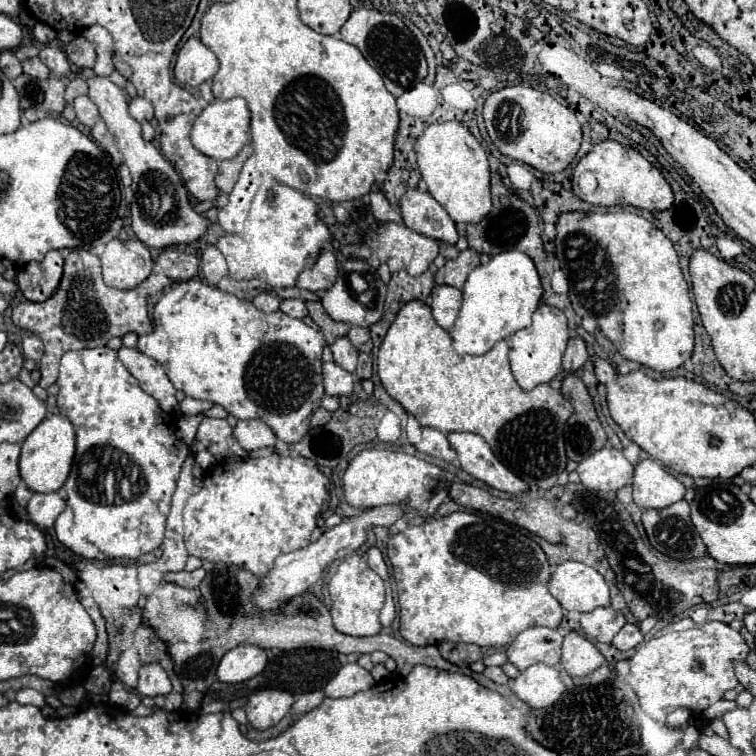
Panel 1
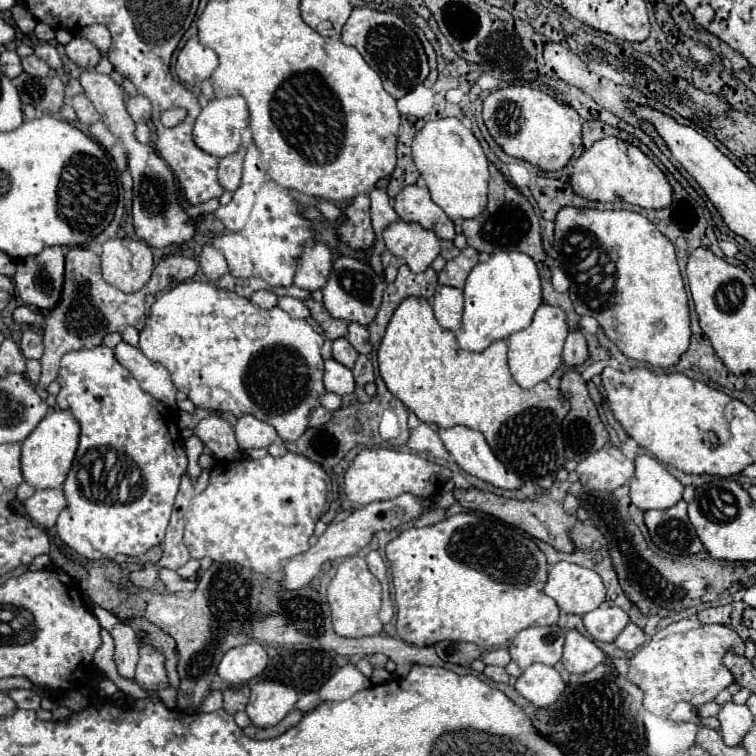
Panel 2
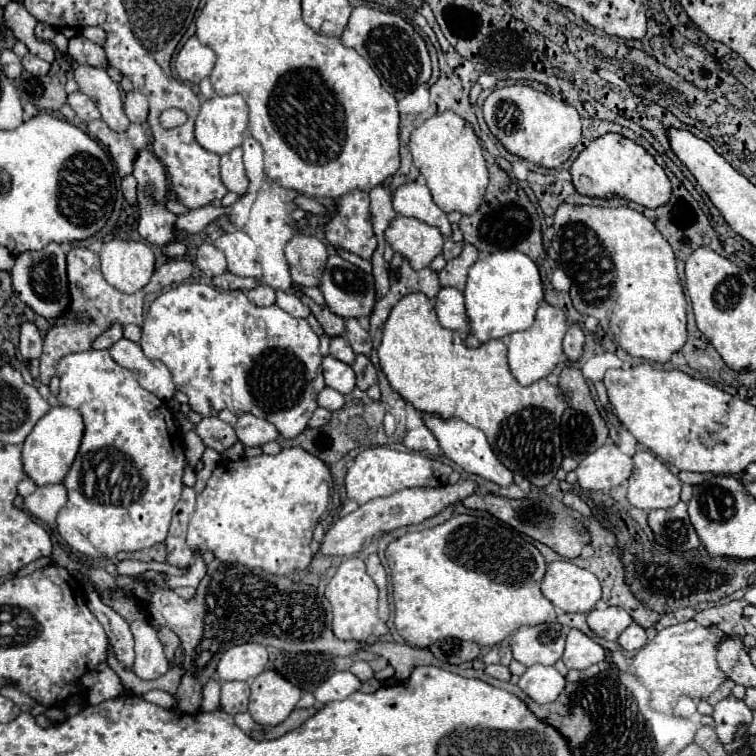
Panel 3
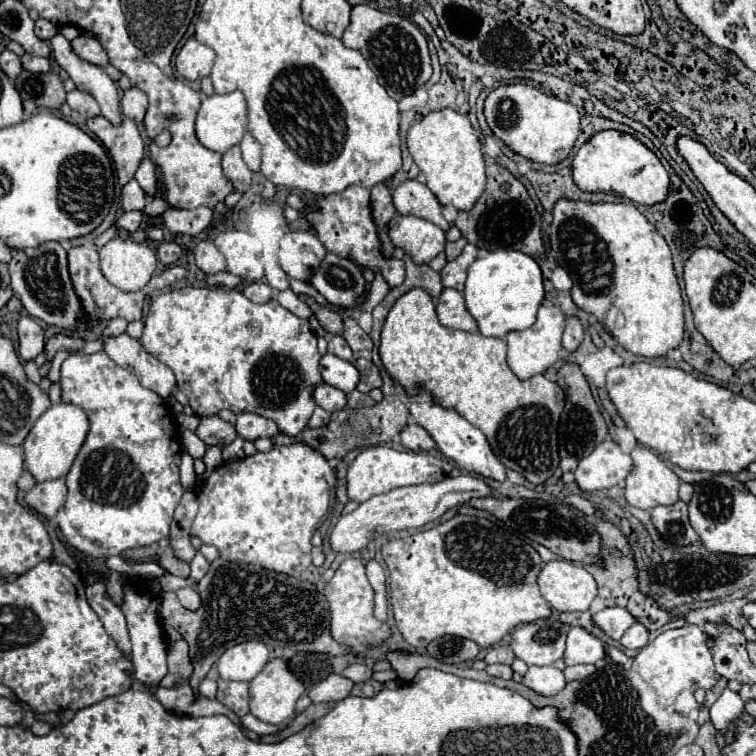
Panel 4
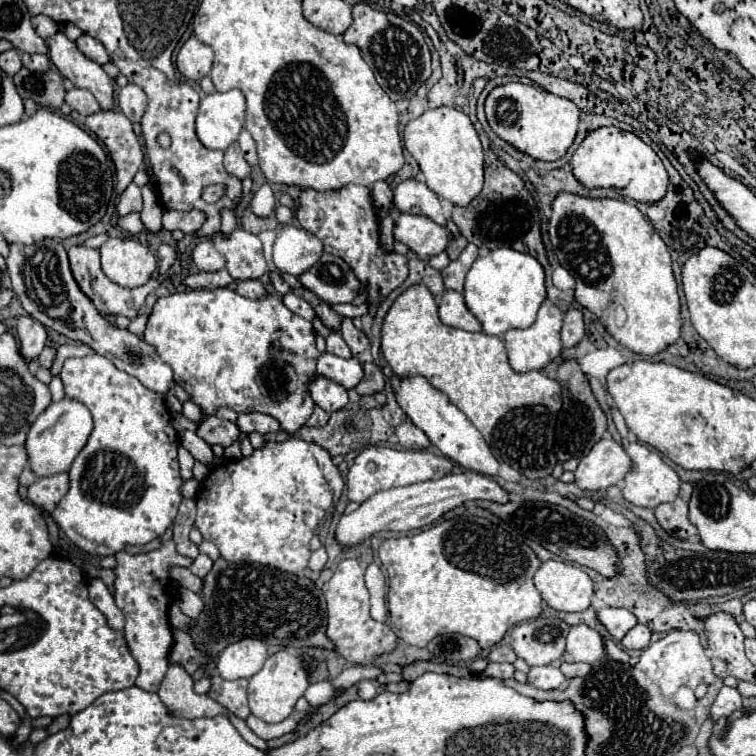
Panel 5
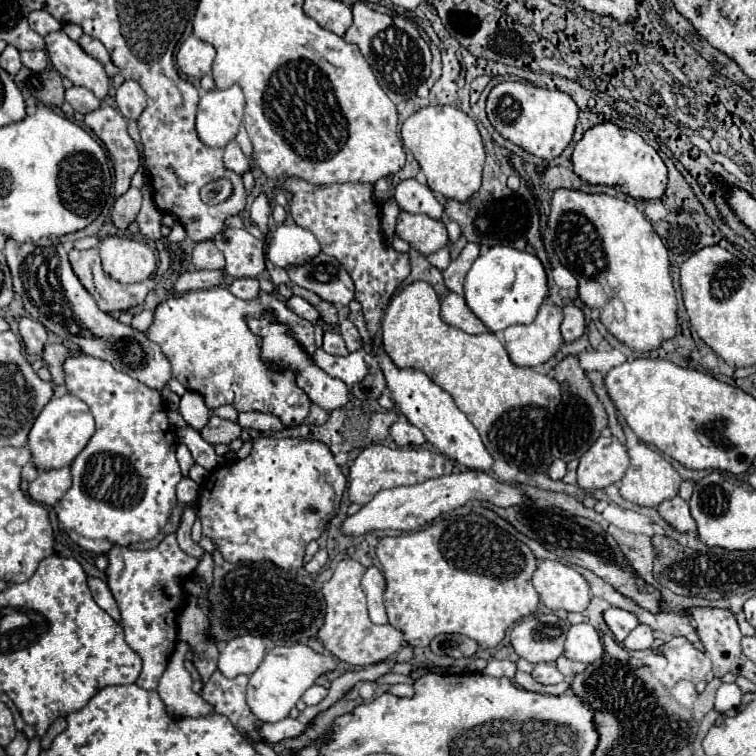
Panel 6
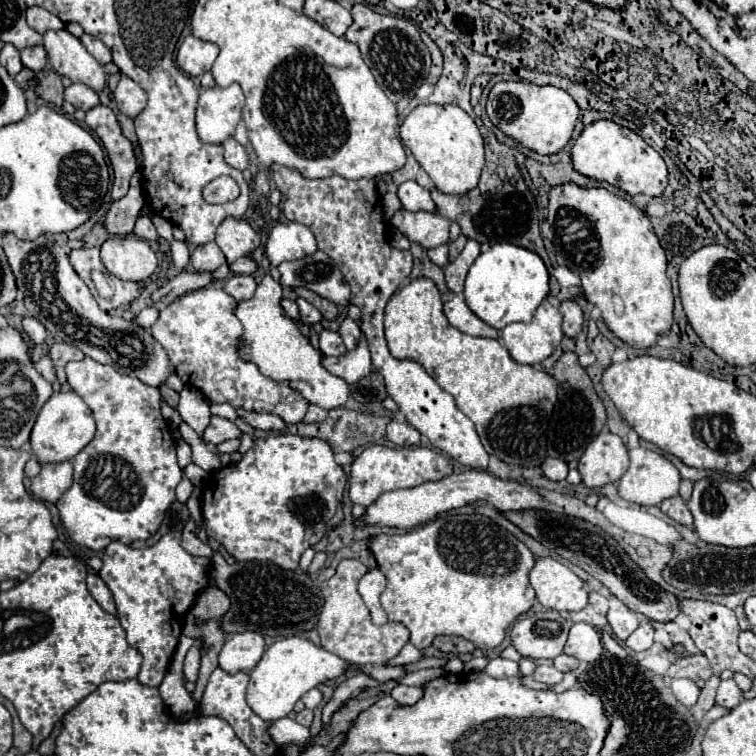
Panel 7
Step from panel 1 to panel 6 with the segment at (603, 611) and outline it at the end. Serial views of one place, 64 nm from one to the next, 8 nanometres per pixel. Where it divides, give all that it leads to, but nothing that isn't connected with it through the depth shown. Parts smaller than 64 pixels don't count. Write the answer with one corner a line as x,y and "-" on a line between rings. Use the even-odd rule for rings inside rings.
610,606
610,608
604,612
604,620
606,620
608,628
612,630
612,634
614,634
614,638
616,638
618,642
622,642
622,640
640,624
638,618
636,618
632,612
622,610
622,608
618,608
618,606

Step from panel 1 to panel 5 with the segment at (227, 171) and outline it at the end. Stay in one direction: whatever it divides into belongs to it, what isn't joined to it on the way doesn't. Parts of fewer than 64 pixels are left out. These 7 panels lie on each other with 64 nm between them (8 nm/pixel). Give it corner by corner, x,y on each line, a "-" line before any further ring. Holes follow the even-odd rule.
232,144
232,146
224,152
224,168
226,168
230,174
234,174
236,178
240,178
240,180
244,180
244,178
250,174
250,164
244,160
238,144

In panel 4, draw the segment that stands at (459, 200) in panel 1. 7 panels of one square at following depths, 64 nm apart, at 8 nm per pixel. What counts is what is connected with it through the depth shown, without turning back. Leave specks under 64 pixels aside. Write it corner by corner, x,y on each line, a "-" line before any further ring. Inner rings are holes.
450,108
430,112
420,122
412,124
406,134
406,146
426,176
426,186
442,204
452,204
458,210
468,210
480,198
486,186
482,144
468,120

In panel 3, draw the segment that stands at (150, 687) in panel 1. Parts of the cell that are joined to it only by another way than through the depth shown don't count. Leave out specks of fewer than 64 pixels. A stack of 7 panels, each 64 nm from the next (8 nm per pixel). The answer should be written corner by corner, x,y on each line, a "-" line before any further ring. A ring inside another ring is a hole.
134,620
130,624
130,630
134,634
134,652
136,652
136,660
134,660
134,674
142,680
154,680
162,674
166,674
168,670
168,660
164,656
164,648
162,642
158,640
156,630
152,628
150,620

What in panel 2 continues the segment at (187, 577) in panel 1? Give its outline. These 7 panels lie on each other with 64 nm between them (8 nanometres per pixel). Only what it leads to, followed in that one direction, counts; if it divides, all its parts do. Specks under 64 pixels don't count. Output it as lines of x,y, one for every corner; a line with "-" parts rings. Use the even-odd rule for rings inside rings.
168,568
160,570
158,576
160,576
162,584
166,586
166,590
170,590
170,592
192,592
196,588
196,582
184,580
174,570
168,570

